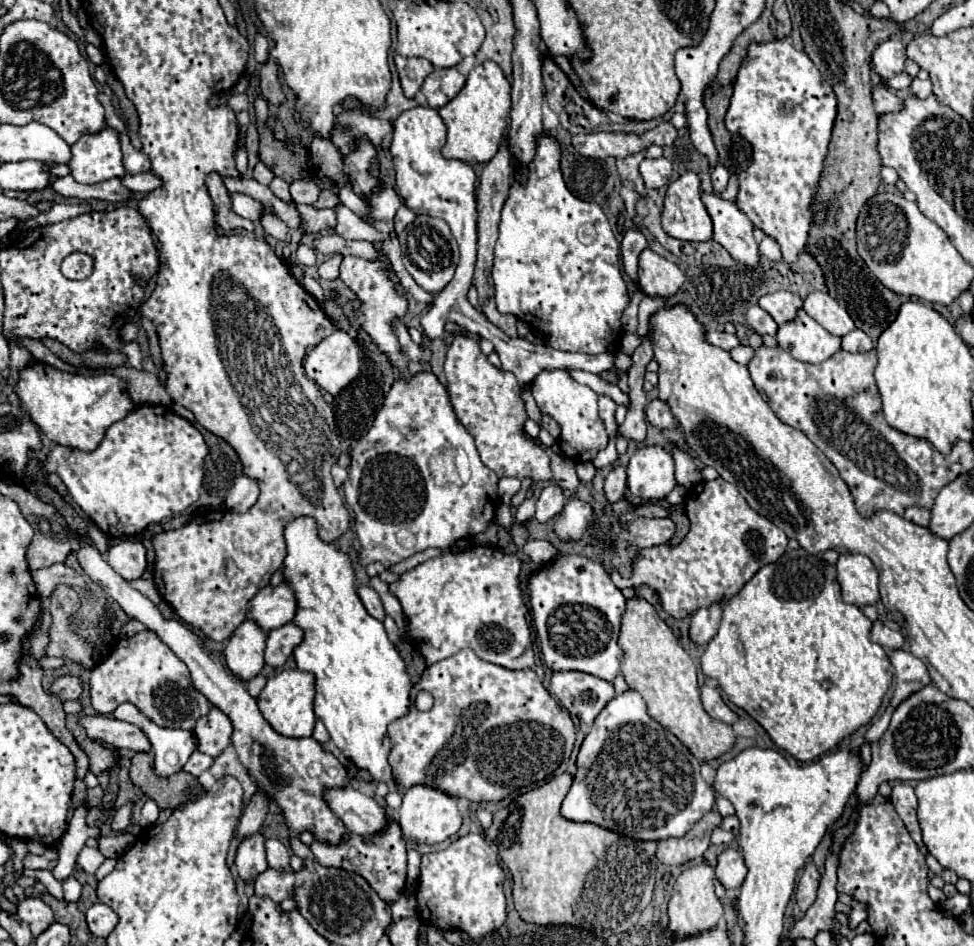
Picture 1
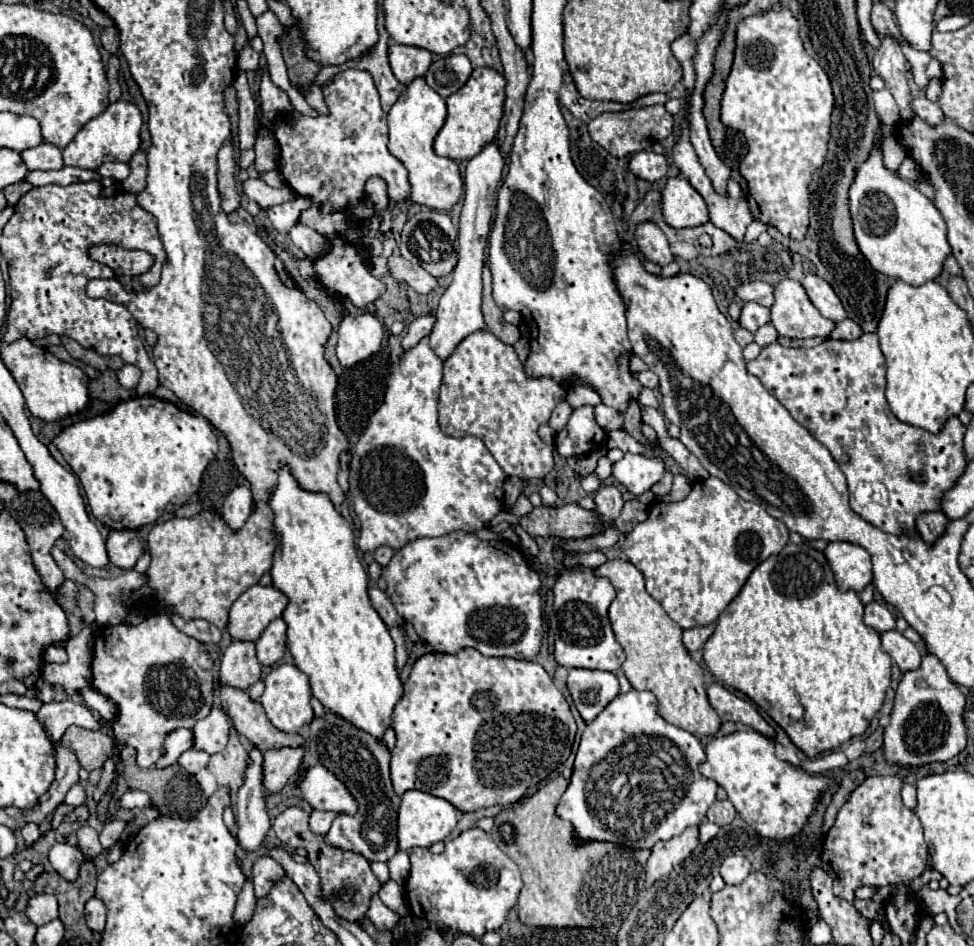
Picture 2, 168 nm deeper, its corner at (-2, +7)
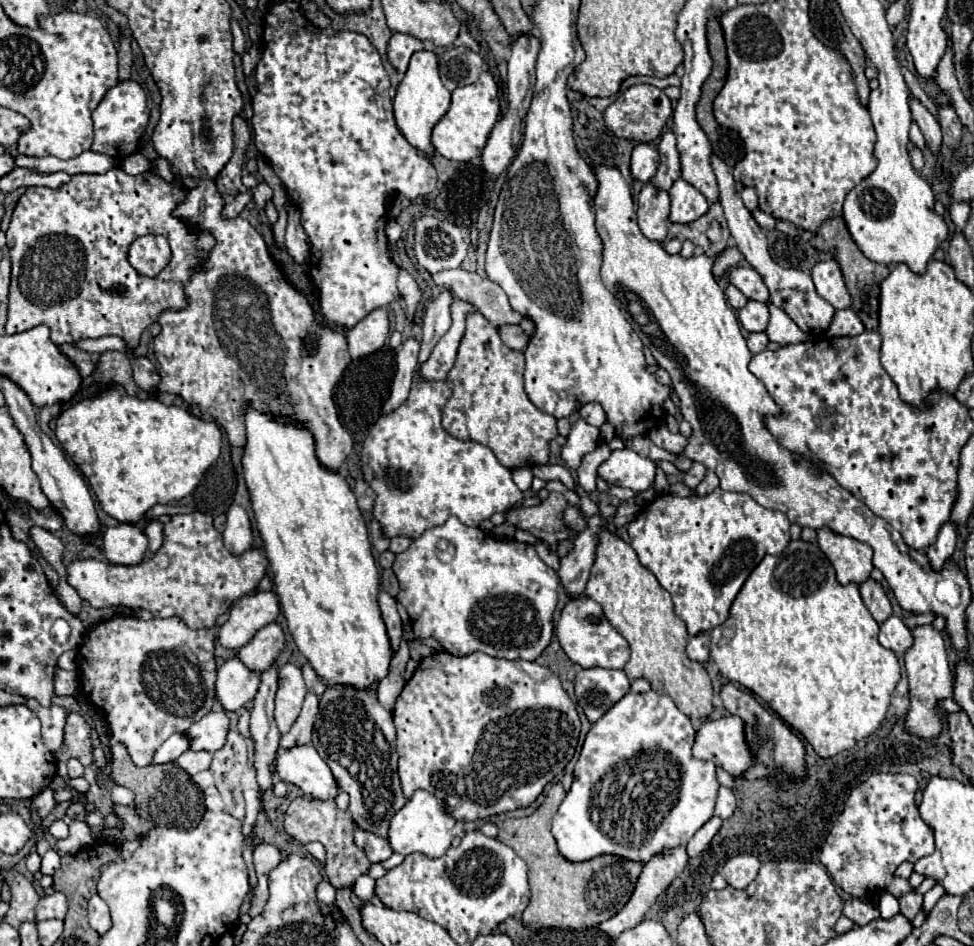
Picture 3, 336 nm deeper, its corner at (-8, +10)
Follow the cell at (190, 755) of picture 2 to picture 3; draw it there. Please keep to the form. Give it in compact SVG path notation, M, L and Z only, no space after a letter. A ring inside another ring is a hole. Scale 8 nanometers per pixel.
M187 750L183 752L179 758L177 758L177 764L189 772L191 776L201 772L201 770L207 770L211 766L211 754L209 752L195 752L195 750Z

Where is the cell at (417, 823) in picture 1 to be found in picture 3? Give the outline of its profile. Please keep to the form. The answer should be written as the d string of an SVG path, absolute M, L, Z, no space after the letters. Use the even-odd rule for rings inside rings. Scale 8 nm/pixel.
M417 790L391 820L389 846L393 848L393 852L399 852L403 856L421 852L429 858L439 858L447 852L453 842L453 826L455 818L447 812L447 804L425 790Z

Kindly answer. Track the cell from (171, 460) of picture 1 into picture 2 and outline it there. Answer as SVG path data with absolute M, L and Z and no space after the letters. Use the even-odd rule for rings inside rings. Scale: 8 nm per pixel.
M153 395L131 397L117 403L105 415L77 421L65 427L53 443L77 473L91 513L109 529L137 529L155 523L167 505L185 505L187 499L197 493L205 467L217 455L217 437L205 417L181 411L173 403Z

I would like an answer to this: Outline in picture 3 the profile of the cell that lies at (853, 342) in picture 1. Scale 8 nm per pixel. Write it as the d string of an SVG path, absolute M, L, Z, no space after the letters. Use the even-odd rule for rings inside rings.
M837 310L835 312L835 318L827 330L827 336L829 338L835 338L835 336L857 336L865 332L865 326L861 322L861 318L851 310Z

